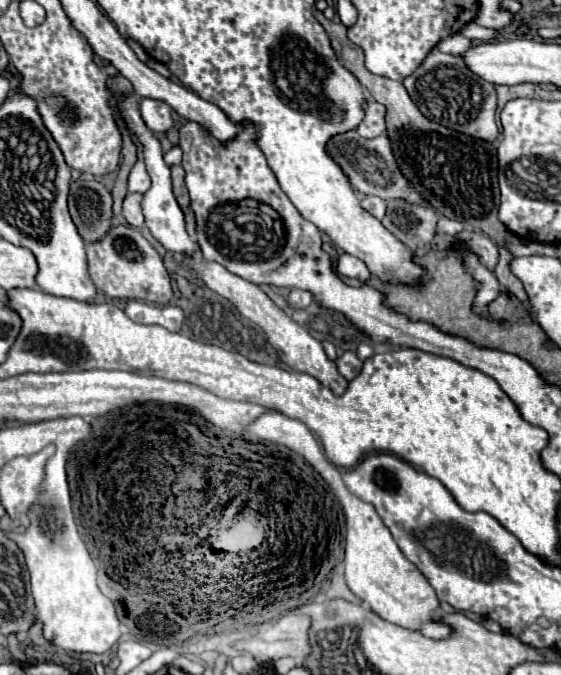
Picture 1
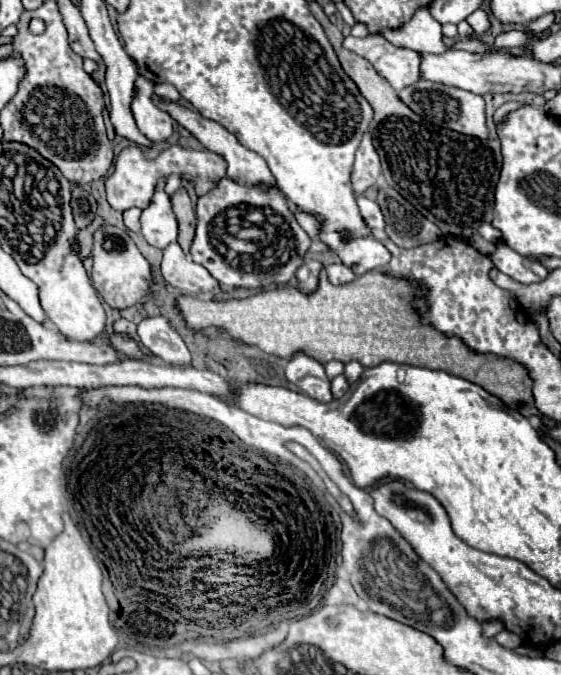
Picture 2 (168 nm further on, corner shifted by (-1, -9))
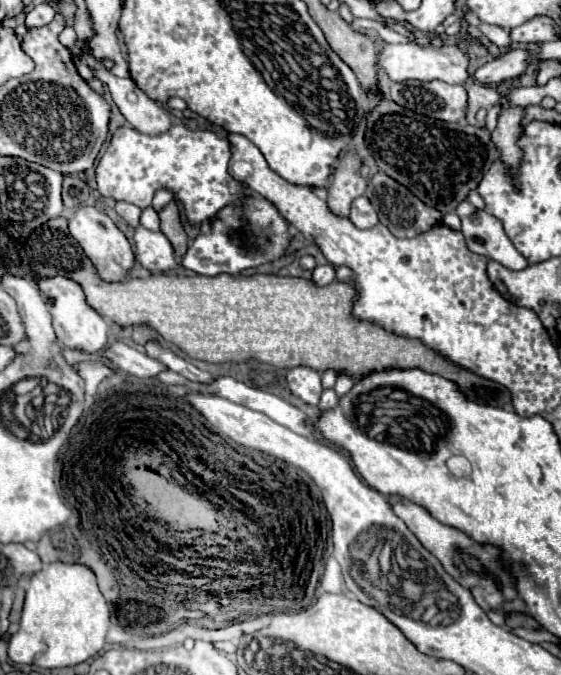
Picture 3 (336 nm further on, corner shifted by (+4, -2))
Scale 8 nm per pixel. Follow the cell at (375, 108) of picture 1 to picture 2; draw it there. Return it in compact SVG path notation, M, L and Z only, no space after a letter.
M365 132L361 146L357 150L355 156L355 164L353 164L353 174L351 174L351 182L353 182L353 190L357 194L363 194L369 186L375 184L377 176L381 174L381 166L379 166L379 154L373 146L373 138L369 132Z

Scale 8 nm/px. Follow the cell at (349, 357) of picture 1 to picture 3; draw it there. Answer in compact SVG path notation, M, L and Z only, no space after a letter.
M326 389L320 397L320 403L318 403L318 409L322 411L328 411L328 409L334 409L338 405L338 397L334 393L334 389Z

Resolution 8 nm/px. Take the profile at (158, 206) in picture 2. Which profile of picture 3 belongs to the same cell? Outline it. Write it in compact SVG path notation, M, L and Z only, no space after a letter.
M146 207L142 211L142 219L140 219L140 225L150 229L150 231L158 231L158 213L152 209L152 207Z

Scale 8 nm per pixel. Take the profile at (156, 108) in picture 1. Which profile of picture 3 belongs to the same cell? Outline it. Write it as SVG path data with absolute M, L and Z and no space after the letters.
M84 60L75 65L85 81L98 77L102 83L108 85L114 103L118 105L118 109L122 111L126 121L136 131L146 133L146 135L160 135L170 129L170 125L172 125L170 111L166 107L162 107L160 103L152 101L150 97L146 97L146 93L142 89L138 89L138 85L130 77L120 79L102 67L89 68Z

